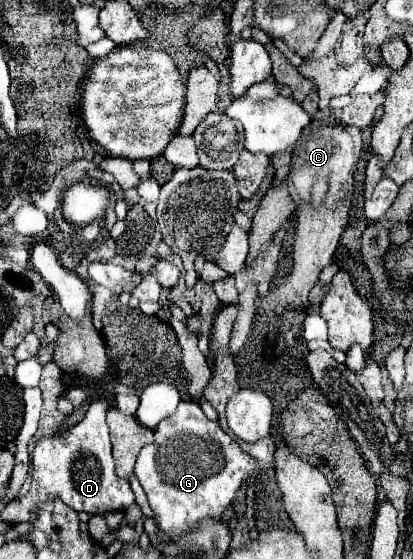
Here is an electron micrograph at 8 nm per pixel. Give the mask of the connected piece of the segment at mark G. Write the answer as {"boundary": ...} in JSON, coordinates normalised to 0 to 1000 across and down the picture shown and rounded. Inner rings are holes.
{"boundary":[[[441,717],[412,746],[383,757],[373,778],[373,792],[334,810],[324,850],[358,886],[383,943],[416,961],[436,961],[499,925],[533,928],[586,860],[620,839],[620,825],[538,771],[528,753],[508,753],[475,717]]]}

